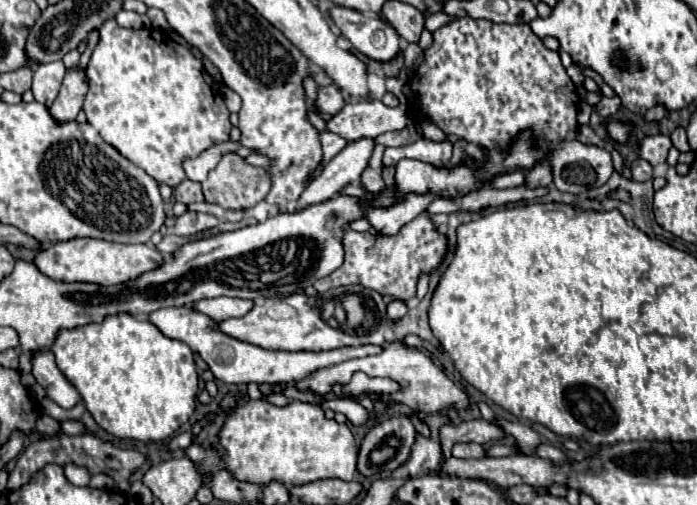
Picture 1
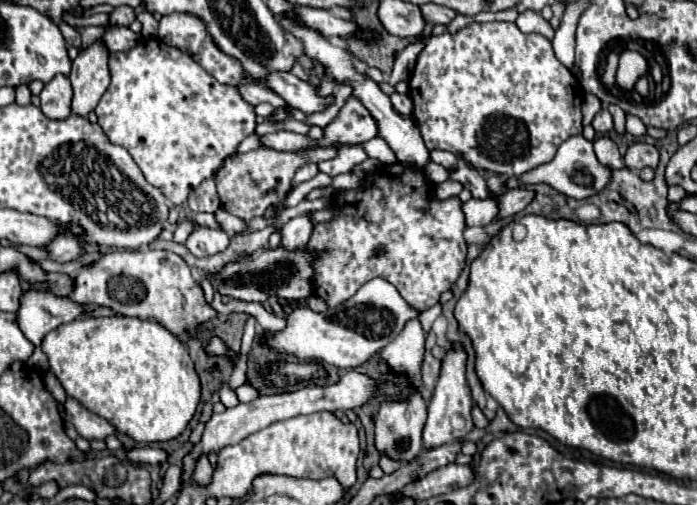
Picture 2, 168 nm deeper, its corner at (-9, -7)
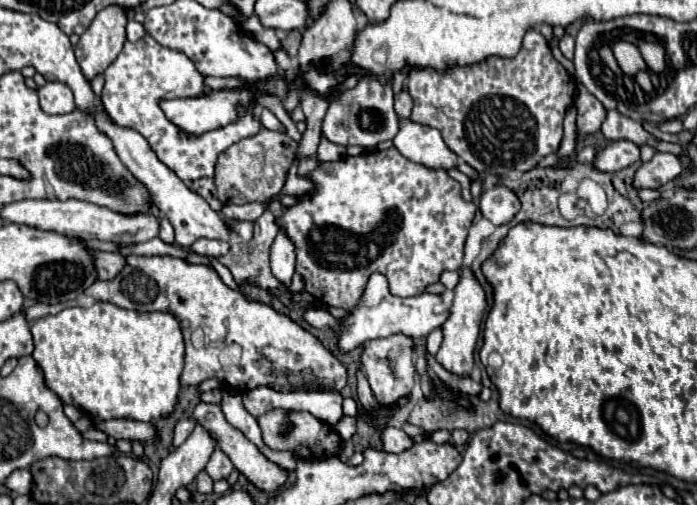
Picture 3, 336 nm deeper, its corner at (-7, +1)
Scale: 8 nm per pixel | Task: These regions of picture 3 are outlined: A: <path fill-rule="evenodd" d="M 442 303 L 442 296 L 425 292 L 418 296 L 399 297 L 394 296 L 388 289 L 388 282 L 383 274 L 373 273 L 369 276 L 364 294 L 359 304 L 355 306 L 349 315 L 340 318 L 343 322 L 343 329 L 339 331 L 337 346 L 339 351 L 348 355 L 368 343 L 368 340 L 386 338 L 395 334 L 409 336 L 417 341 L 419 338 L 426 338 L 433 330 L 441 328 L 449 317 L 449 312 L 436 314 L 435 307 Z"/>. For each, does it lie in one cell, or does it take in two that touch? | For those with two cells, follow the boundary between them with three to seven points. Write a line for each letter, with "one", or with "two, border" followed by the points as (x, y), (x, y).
A: one

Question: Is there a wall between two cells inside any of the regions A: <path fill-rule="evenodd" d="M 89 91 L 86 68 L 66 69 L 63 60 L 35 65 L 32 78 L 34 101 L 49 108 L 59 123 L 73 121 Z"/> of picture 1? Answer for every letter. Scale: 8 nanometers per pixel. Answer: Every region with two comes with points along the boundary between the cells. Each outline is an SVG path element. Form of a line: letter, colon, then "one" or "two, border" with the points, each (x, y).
A: two, border (66, 69), (58, 93), (50, 107)

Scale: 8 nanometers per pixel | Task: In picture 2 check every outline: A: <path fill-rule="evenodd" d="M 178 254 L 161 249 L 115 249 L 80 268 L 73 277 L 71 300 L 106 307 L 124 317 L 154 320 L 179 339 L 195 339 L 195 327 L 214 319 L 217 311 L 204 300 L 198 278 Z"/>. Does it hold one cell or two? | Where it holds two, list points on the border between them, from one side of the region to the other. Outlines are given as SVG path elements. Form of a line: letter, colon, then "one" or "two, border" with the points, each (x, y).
A: one

